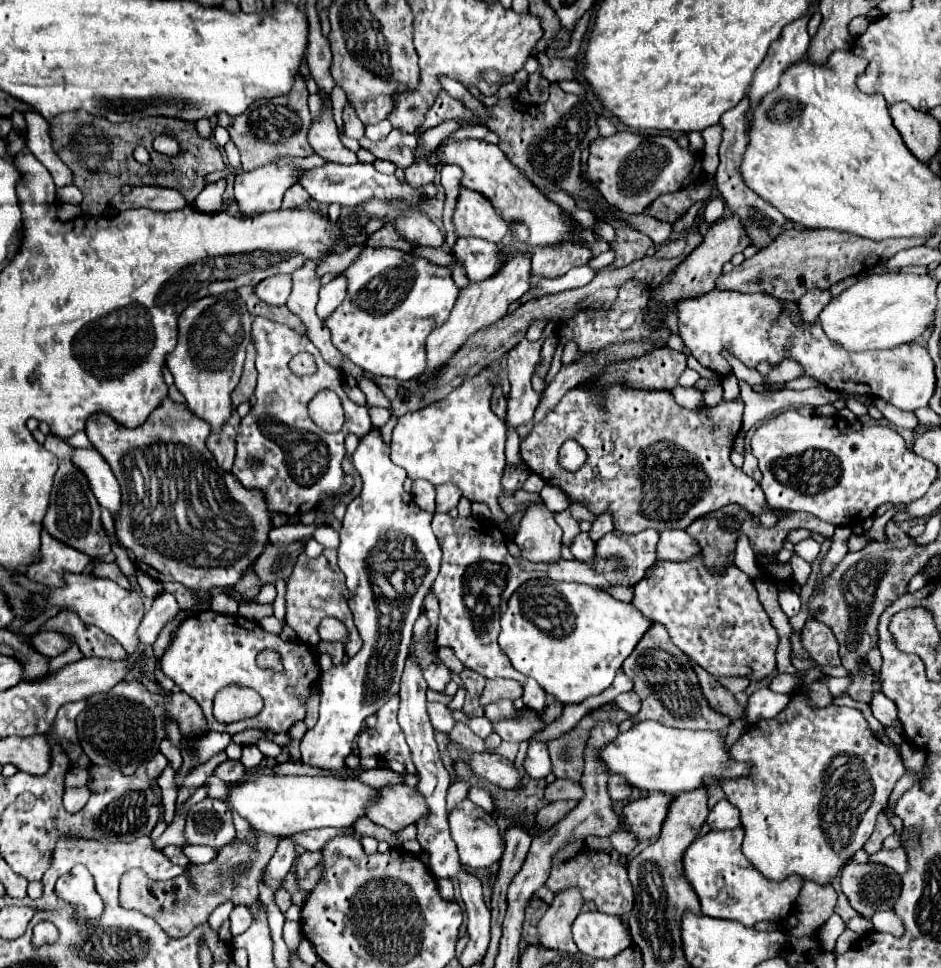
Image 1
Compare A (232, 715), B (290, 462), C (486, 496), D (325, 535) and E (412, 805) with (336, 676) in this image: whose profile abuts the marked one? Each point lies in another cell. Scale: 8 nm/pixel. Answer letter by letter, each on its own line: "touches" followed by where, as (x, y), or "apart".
A: apart
B: touches (366, 433)
C: touches (396, 463)
D: touches (339, 540)
E: touches (389, 784)

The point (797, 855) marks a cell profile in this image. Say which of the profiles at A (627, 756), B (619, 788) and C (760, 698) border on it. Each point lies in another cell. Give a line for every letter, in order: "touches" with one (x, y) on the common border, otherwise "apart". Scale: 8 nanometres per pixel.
A: touches (736, 762)
B: apart
C: touches (776, 715)

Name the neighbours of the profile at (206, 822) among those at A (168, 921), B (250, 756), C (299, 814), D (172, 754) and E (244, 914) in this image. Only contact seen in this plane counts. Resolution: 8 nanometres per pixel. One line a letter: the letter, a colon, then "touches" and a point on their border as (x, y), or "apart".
A: touches (227, 844)
B: apart
C: touches (227, 806)
D: apart
E: apart

